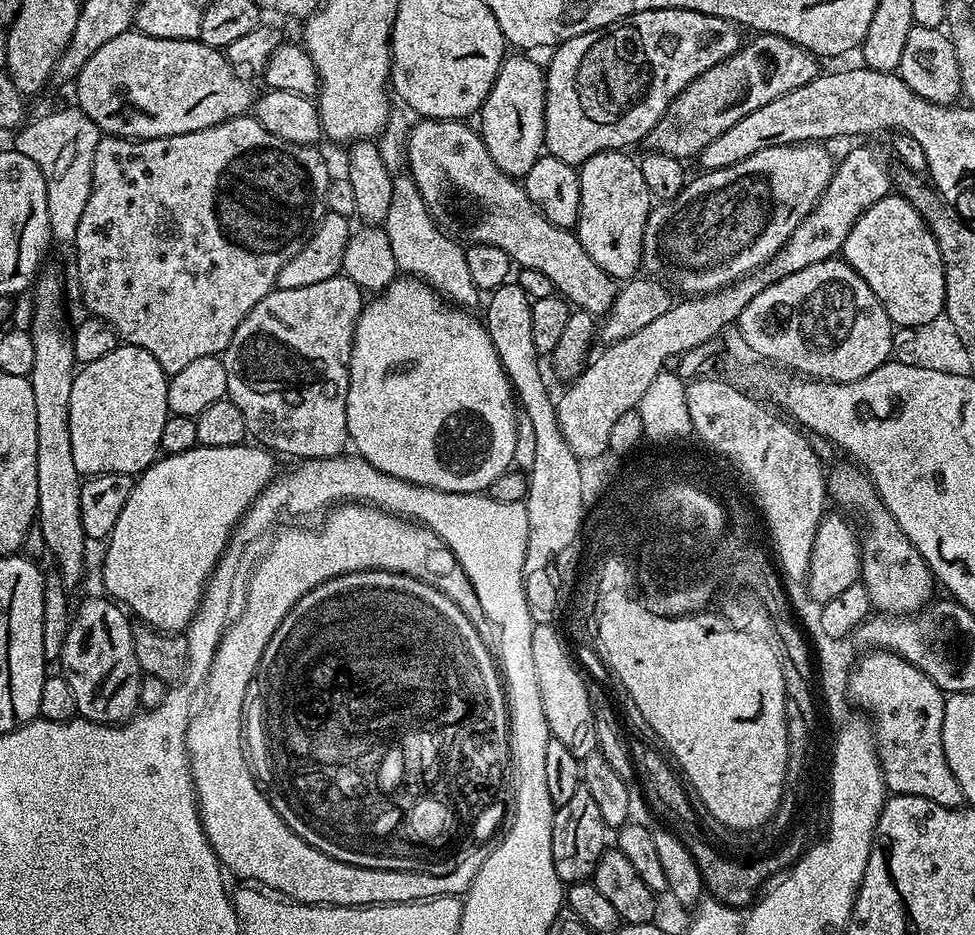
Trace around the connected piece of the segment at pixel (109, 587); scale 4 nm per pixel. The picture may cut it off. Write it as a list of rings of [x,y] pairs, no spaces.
[[[245,442],[238,446],[224,446],[218,448],[195,447],[186,450],[182,454],[174,456],[161,455],[156,463],[151,464],[133,483],[130,490],[130,498],[126,498],[126,506],[122,506],[122,514],[118,514],[118,522],[114,522],[114,530],[106,541],[108,549],[104,552],[104,588],[109,597],[117,604],[123,606],[137,621],[143,622],[147,627],[155,628],[157,632],[180,634],[192,623],[196,613],[200,611],[200,599],[204,597],[204,590],[208,586],[208,580],[212,577],[212,571],[221,563],[225,555],[228,540],[232,537],[232,531],[239,524],[240,519],[246,514],[246,510],[254,503],[262,490],[266,490],[277,475],[277,457],[269,449],[263,446],[253,446]]]

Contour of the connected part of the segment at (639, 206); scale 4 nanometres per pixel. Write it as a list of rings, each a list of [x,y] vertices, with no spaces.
[[[624,150],[599,152],[578,168],[580,213],[574,231],[586,254],[590,254],[601,270],[616,282],[627,282],[639,273],[636,271],[641,271],[644,231],[654,200],[646,186],[646,178],[642,178],[639,163],[631,160],[628,154]]]

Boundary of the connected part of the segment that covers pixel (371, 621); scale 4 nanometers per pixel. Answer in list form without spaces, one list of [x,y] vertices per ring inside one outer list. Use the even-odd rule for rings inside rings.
[[[347,572],[307,592],[286,614],[274,638],[270,638],[244,699],[244,746],[248,767],[282,822],[311,848],[350,866],[397,870],[415,866],[420,870],[432,870],[435,864],[446,863],[471,838],[472,832],[479,830],[480,823],[491,818],[492,811],[500,804],[504,784],[506,788],[506,769],[510,764],[508,701],[497,661],[489,645],[488,648],[484,645],[484,639],[450,598],[401,572]],[[430,750],[440,750],[442,778],[428,778],[424,770],[422,756],[434,754]]]

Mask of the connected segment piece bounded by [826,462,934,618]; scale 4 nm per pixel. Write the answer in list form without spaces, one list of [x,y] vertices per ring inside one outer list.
[[[843,462],[826,476],[828,495],[831,503],[841,513],[860,519],[859,527],[865,528],[860,540],[860,580],[870,594],[870,602],[877,613],[907,618],[929,607],[932,596],[934,577],[928,569],[928,563],[918,554],[918,550],[902,534],[898,522],[894,522],[894,514],[886,510],[882,498],[876,493],[866,473],[851,463]]]

